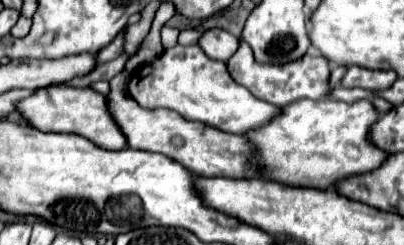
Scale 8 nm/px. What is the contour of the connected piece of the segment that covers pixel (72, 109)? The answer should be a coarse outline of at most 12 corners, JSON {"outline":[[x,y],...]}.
{"outline":[[49,86],[17,108],[41,132],[73,132],[105,150],[125,136],[105,94]]}

